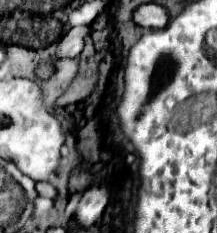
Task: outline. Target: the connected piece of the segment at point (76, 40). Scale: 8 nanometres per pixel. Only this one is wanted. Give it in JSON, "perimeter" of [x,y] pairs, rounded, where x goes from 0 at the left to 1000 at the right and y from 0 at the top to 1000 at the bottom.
{"perimeter":[[[406,107],[378,116],[341,116],[323,133],[304,133],[267,185],[267,219],[258,245],[295,253],[295,245],[359,245],[378,202],[387,202],[387,159],[415,142]]]}

